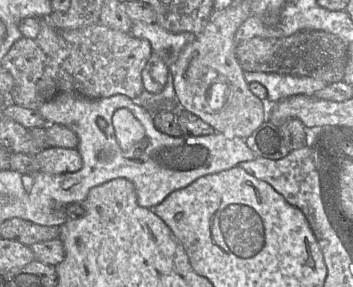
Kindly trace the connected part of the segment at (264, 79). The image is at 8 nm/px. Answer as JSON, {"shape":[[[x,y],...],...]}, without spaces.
{"shape":[[[244,71],[244,77],[248,84],[258,82],[267,89],[267,100],[263,100],[266,101],[267,105],[297,94],[312,96],[327,85],[325,82],[312,77],[278,73]]]}

